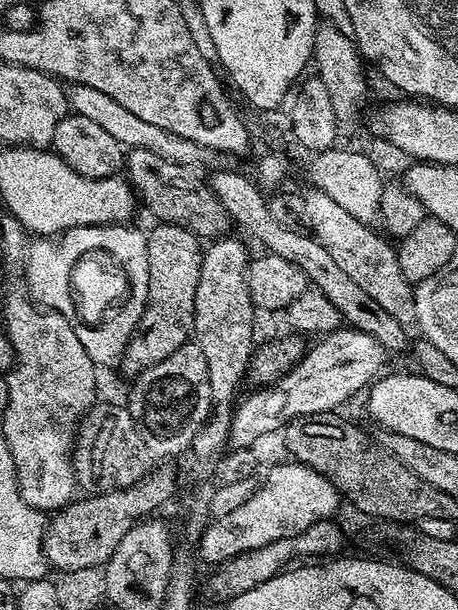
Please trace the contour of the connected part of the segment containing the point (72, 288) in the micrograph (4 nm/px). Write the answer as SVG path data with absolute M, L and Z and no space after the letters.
M93 247L77 254L68 260L67 295L72 302L70 320L83 325L84 328L94 330L101 325L109 326L113 317L127 309L132 301L130 285L125 266L121 266L115 253L105 252Z

